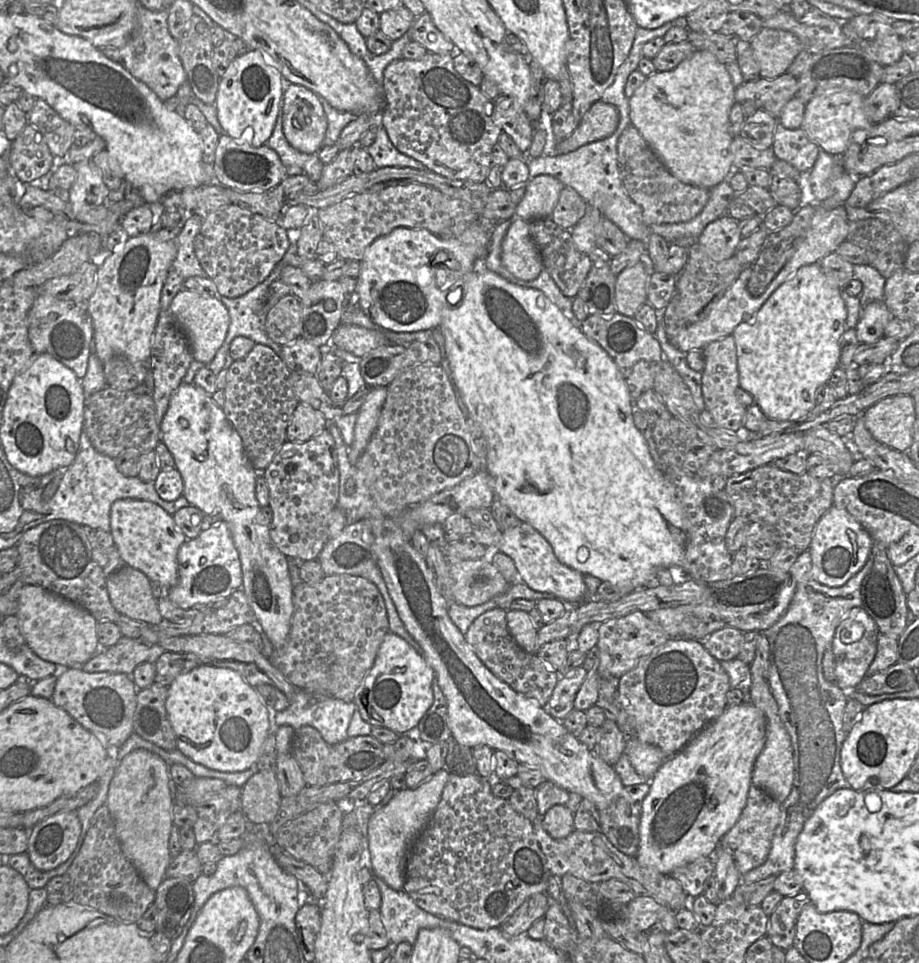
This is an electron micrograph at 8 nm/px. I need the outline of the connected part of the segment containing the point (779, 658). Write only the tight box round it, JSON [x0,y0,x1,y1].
[741,549,873,884]

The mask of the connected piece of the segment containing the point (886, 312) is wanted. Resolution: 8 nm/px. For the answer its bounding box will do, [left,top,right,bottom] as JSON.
[856,300,895,344]

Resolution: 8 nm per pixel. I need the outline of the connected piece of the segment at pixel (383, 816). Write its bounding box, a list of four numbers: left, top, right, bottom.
[368,768,450,890]

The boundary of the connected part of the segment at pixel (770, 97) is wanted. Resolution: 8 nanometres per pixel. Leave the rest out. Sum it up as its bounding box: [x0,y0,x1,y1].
[735,72,798,120]

